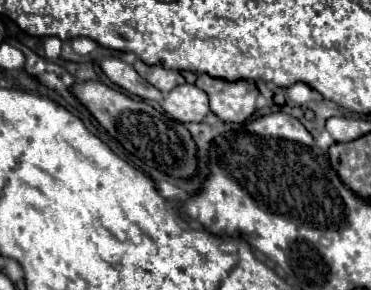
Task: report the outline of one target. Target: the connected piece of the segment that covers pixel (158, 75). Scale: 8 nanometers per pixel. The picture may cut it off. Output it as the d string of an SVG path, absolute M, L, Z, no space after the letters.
M136 60L134 68L136 68L136 72L140 72L140 76L144 76L144 80L148 80L152 86L156 86L162 94L168 94L172 88L186 82L178 70L170 70L164 66L148 66L142 60Z

